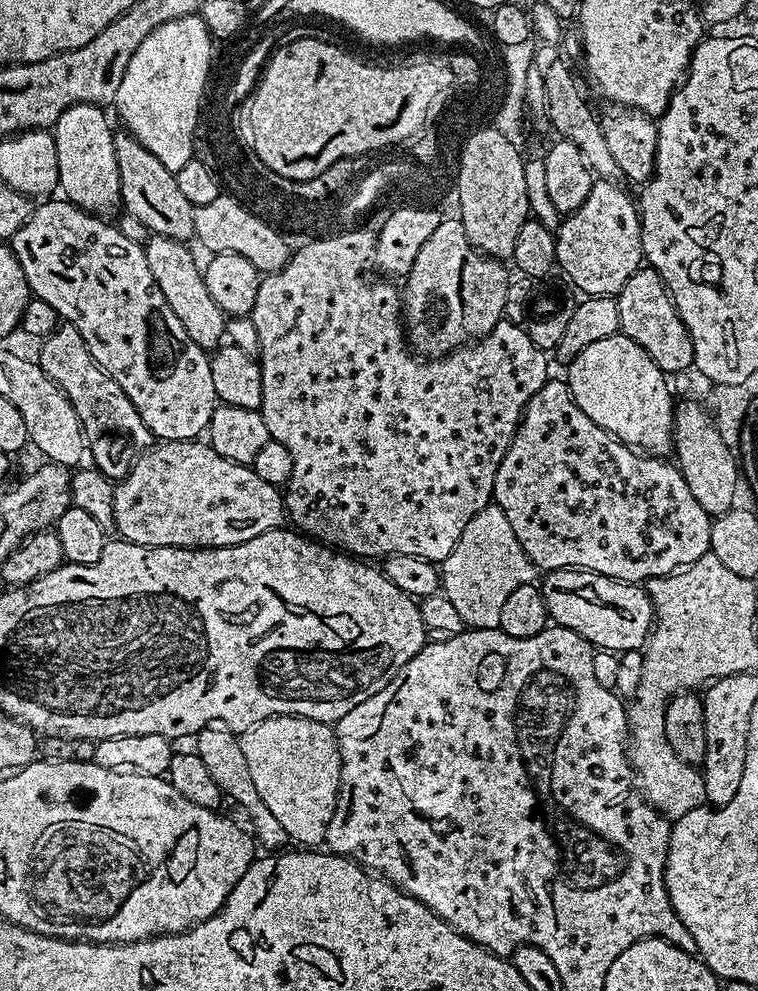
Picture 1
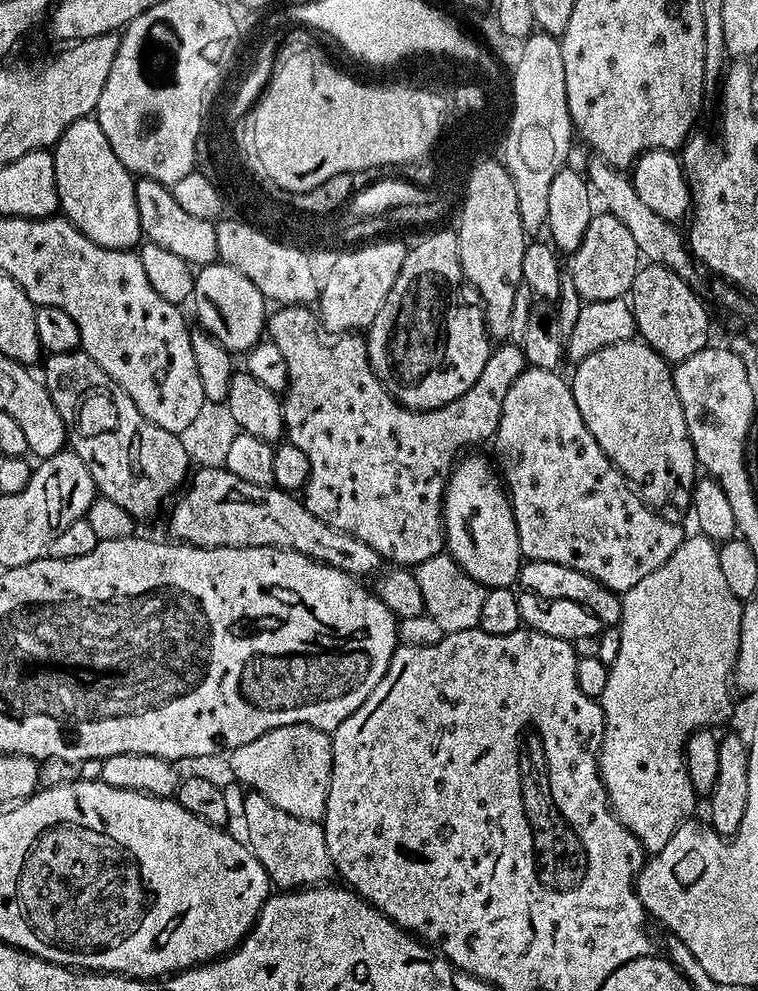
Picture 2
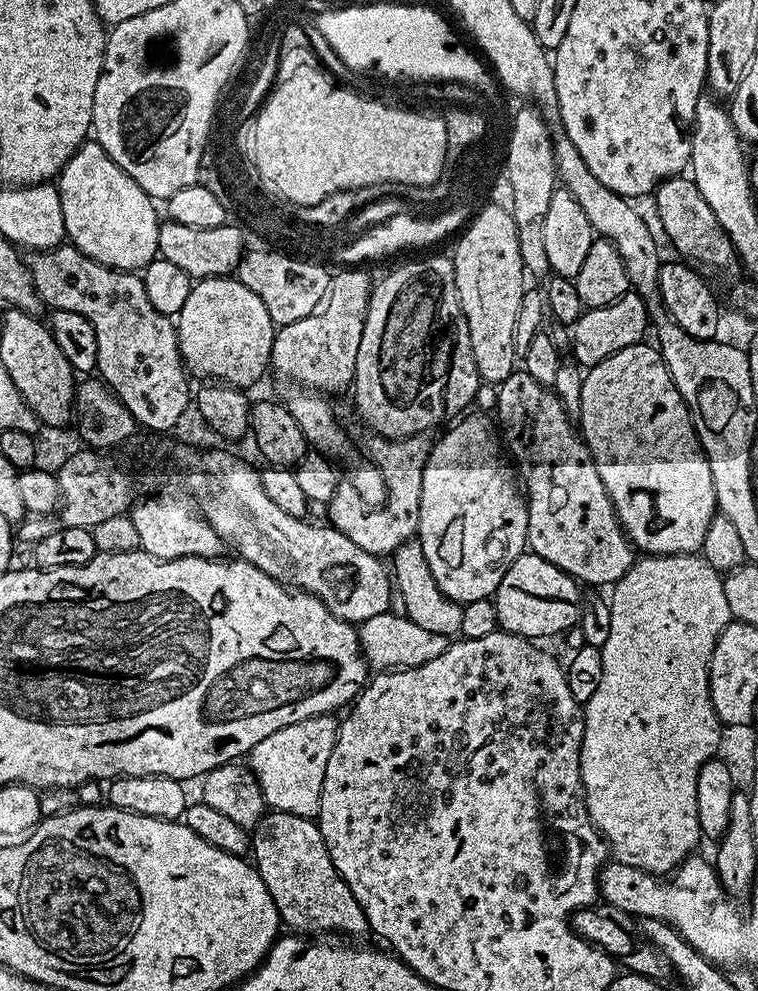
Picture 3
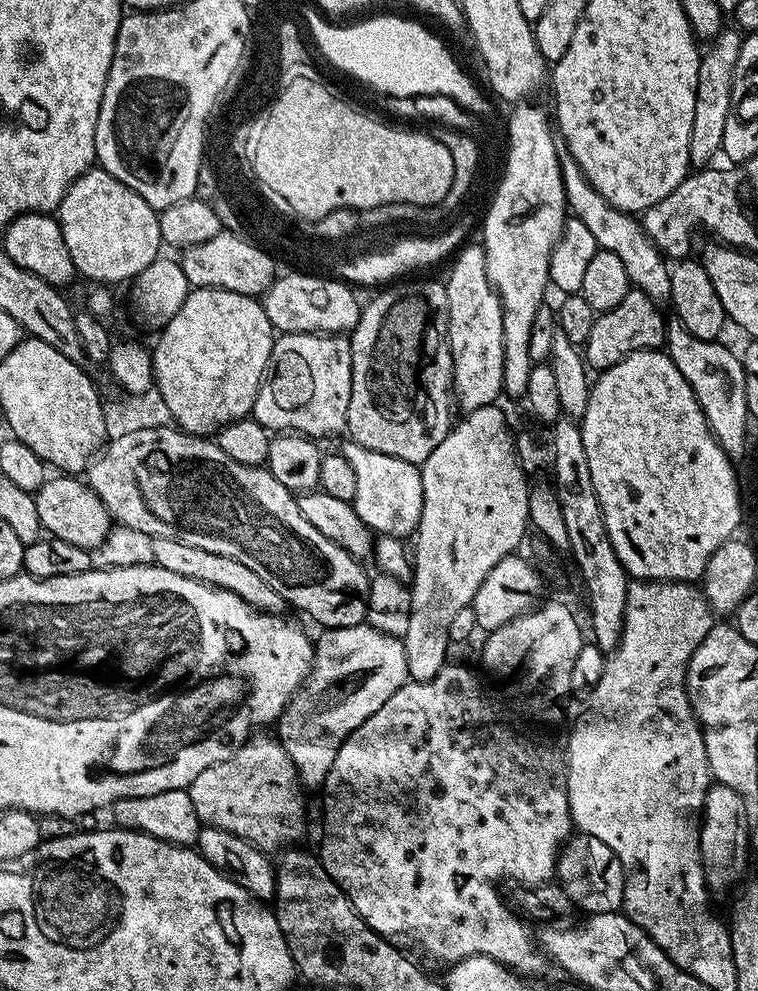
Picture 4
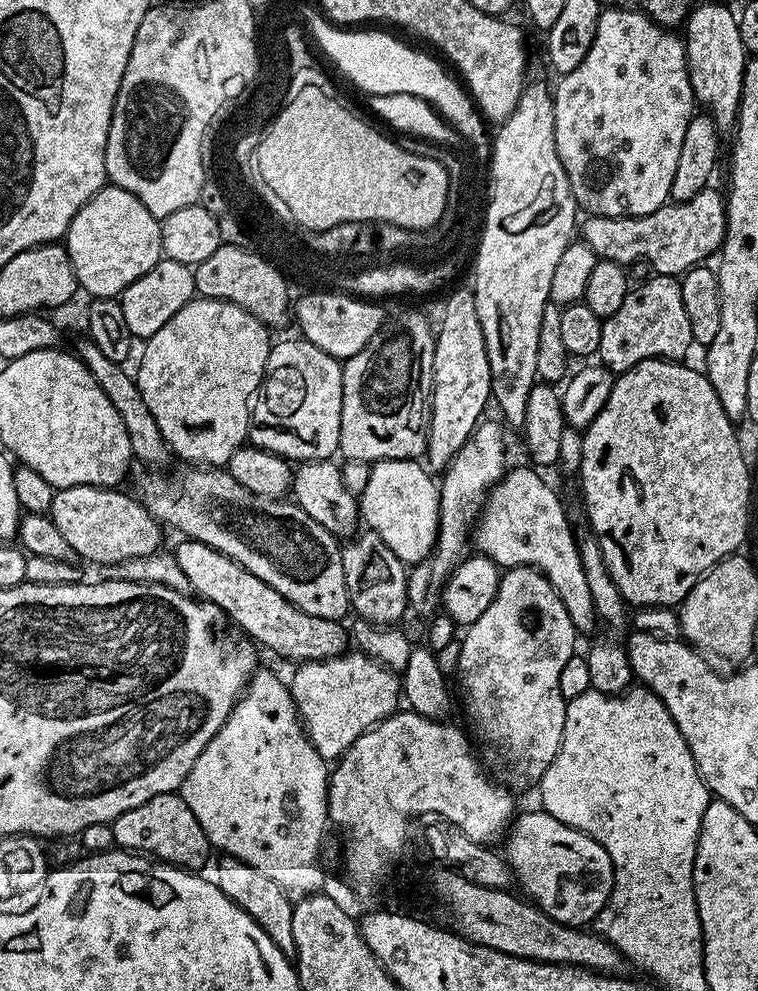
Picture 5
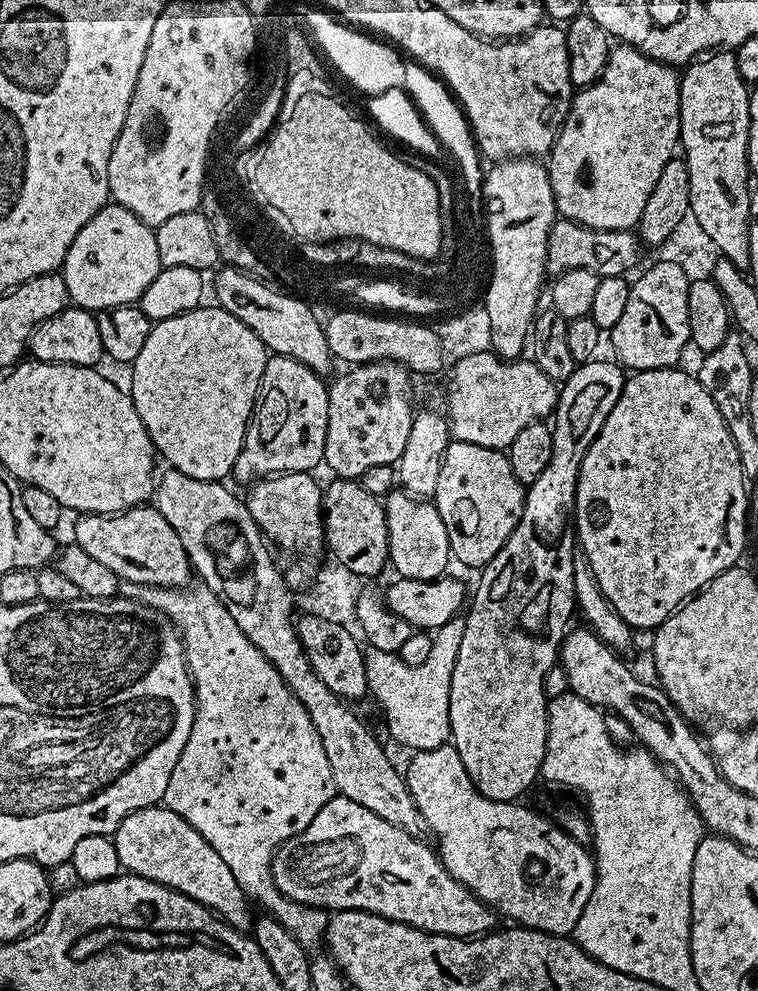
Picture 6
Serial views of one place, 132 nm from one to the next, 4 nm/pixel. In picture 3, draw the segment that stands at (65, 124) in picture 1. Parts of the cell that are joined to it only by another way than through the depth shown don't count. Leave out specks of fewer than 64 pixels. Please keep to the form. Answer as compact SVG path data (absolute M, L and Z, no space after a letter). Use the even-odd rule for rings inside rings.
M85 142L80 149L66 162L60 171L58 187L62 198L62 218L64 219L64 235L86 258L94 258L107 268L118 268L122 272L136 272L147 267L152 260L157 259L158 230L162 223L161 217L156 217L157 205L153 197L147 196L117 164L109 158L101 144Z

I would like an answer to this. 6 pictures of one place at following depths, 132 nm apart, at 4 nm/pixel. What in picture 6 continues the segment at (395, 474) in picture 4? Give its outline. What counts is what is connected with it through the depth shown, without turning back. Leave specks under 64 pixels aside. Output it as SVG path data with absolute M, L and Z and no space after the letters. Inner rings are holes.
M392 490L383 501L388 527L388 558L396 567L396 576L405 580L437 580L449 571L448 560L453 559L446 525L435 503L417 500L403 490Z

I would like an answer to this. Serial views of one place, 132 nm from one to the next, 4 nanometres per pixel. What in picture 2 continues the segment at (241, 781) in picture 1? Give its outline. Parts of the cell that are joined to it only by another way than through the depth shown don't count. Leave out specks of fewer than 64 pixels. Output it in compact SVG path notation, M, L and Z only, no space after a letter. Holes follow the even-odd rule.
M249 791L244 798L242 825L243 824L245 832L243 835L246 837L248 847L252 849L252 853L258 858L258 862L262 862L262 866L266 870L269 881L271 881L277 889L315 889L317 886L323 885L320 884L323 880L328 880L331 876L334 876L330 850L326 850L323 823L314 820L294 818L294 814L286 814L286 810L278 810L278 806L271 804L262 794Z

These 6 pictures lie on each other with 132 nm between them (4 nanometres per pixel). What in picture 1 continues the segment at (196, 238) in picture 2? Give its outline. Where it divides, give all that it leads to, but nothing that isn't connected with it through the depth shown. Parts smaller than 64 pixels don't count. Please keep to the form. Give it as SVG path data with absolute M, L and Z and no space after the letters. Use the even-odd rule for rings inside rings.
M120 130L114 135L114 150L118 158L120 179L120 203L123 211L138 218L152 236L165 236L171 240L188 242L196 235L194 226L194 205L186 202L182 190L178 190L176 173L166 170L142 142L138 142L127 131Z

